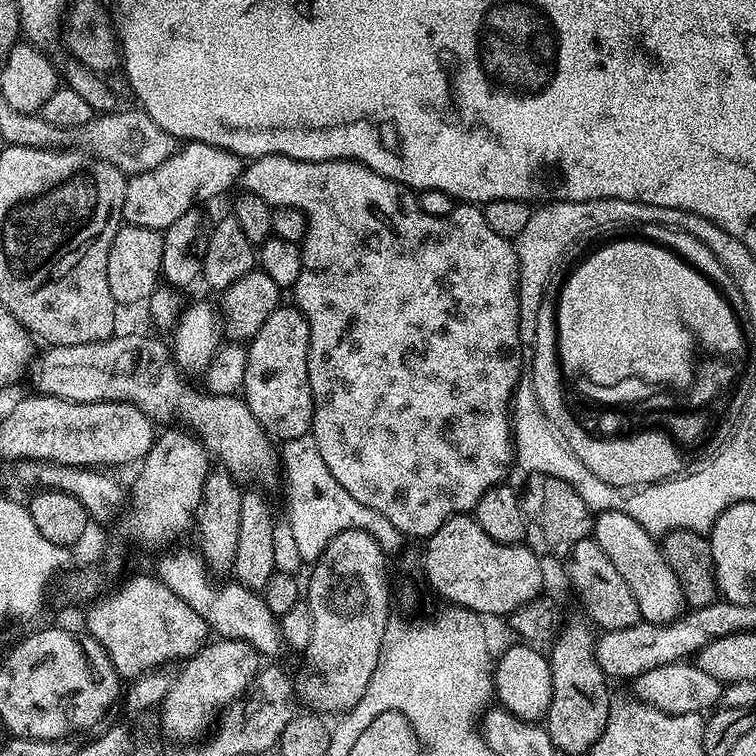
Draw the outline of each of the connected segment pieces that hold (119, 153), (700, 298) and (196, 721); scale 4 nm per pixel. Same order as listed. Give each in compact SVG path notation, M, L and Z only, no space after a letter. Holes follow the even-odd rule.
M133 106L123 112L117 110L107 114L100 114L93 119L86 129L88 135L87 147L101 160L108 160L119 172L129 177L154 170L162 166L178 149L176 137L162 130L154 118L150 118L139 107Z
M647 239L640 240L616 240L613 244L608 244L605 248L600 248L593 254L589 260L584 260L572 272L572 277L561 287L558 292L558 307L556 310L556 339L560 342L560 363L568 363L572 368L584 368L593 380L600 381L602 384L608 384L609 381L618 380L623 376L628 377L631 372L636 372L636 376L652 376L652 380L664 380L664 384L672 384L672 380L676 380L676 384L680 384L676 390L677 393L687 393L684 384L692 384L692 368L700 368L700 352L696 352L696 348L700 348L700 344L696 344L696 340L708 340L708 348L716 348L716 340L720 340L720 352L712 352L712 368L716 368L716 364L720 364L720 368L724 368L724 372L734 372L738 376L736 368L732 368L732 360L746 360L746 350L744 350L744 341L746 340L745 329L736 332L741 327L741 321L738 320L732 324L733 318L737 317L734 308L727 304L725 297L719 288L712 281L708 280L702 273L696 271L692 265L680 259L675 252L655 243L649 242ZM644 308L664 308L664 318L654 318L654 334L638 334L638 318L644 318Z
M213 639L183 661L181 668L184 669L175 673L162 705L165 724L170 731L186 734L188 738L197 731L204 731L208 723L210 726L217 719L221 709L248 691L249 684L261 667L262 657L254 650L254 646L241 640Z

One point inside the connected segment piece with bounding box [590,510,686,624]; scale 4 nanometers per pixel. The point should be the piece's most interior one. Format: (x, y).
(636, 554)

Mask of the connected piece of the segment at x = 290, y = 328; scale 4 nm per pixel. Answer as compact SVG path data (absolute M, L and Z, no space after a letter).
M279 306L251 337L246 378L242 389L242 399L248 409L258 418L269 437L283 442L290 438L302 438L312 430L312 395L308 377L308 351L310 350L310 326L308 320L295 306Z

